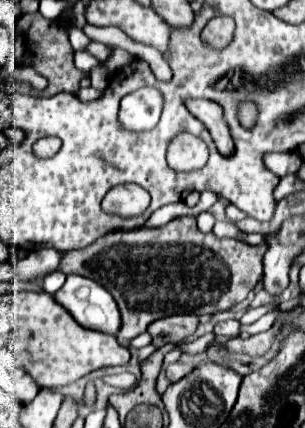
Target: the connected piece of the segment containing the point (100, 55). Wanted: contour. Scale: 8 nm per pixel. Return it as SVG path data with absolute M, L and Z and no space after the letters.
M89 42L89 46L87 46L85 50L91 52L101 64L103 64L105 60L109 60L109 56L111 56L111 52L113 52L113 48L109 48L109 46L101 44L101 42Z

